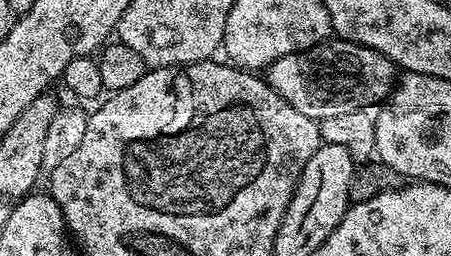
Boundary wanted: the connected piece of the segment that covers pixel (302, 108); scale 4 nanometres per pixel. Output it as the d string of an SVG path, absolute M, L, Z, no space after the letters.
M324 40L318 46L301 51L300 54L281 56L265 71L265 81L277 96L284 98L301 116L322 120L329 116L341 116L344 112L357 112L364 108L375 108L378 102L390 99L397 81L397 66L385 55L371 47L342 40Z

